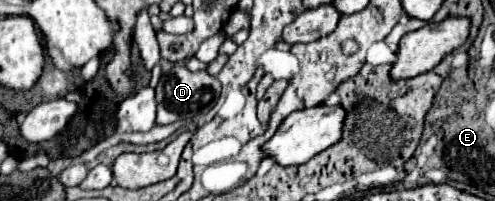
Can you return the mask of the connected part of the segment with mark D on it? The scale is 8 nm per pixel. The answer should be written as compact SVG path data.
M182 62L174 64L170 72L162 74L156 86L156 102L158 102L158 118L156 124L172 124L176 120L194 118L196 114L210 112L212 106L218 102L220 96L220 82L218 78L210 76L206 70L190 72Z

